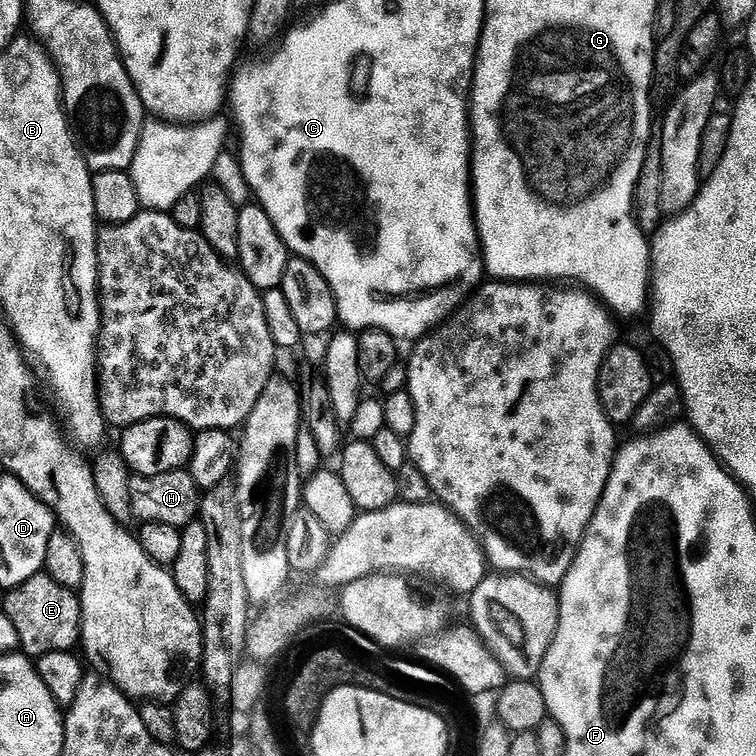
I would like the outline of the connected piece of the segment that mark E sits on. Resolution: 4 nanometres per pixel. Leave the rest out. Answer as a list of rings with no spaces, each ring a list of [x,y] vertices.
[[[39,574],[11,589],[2,610],[18,629],[23,655],[39,658],[51,652],[70,652],[81,643],[80,598],[73,589],[54,582],[47,574]]]

